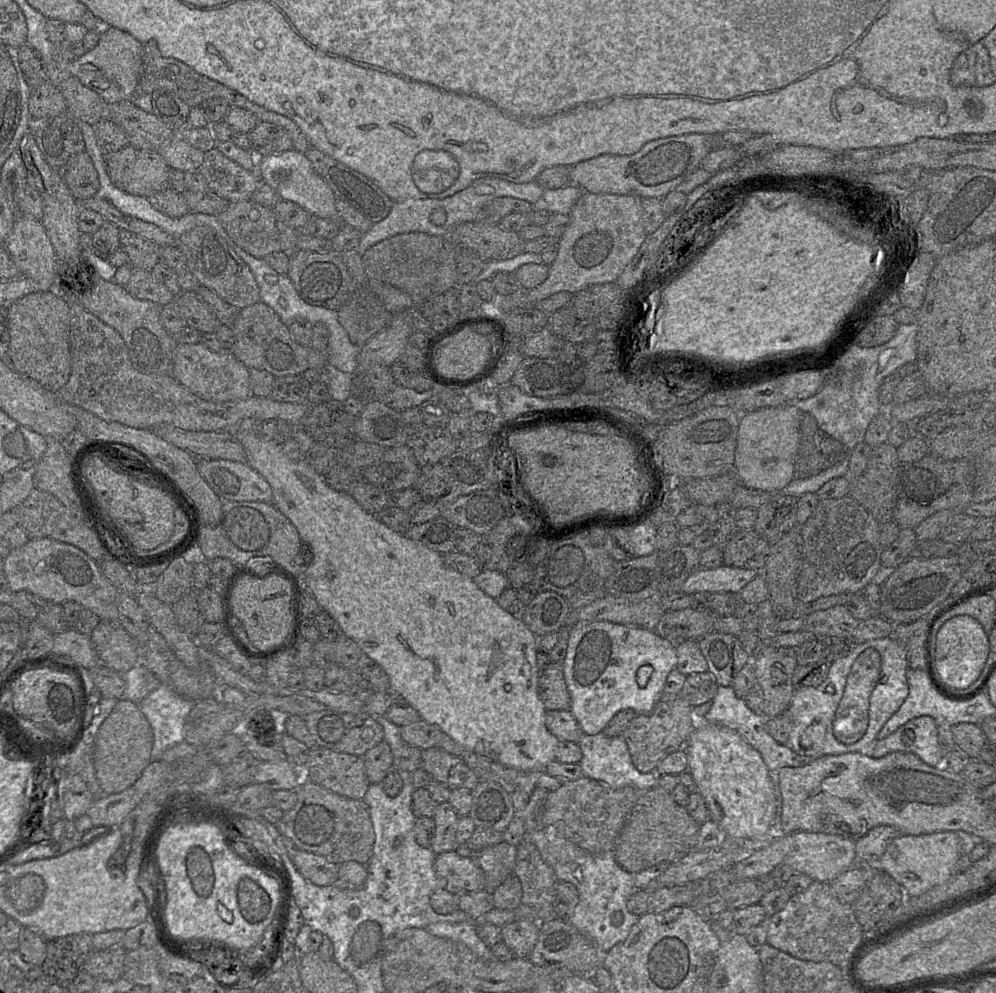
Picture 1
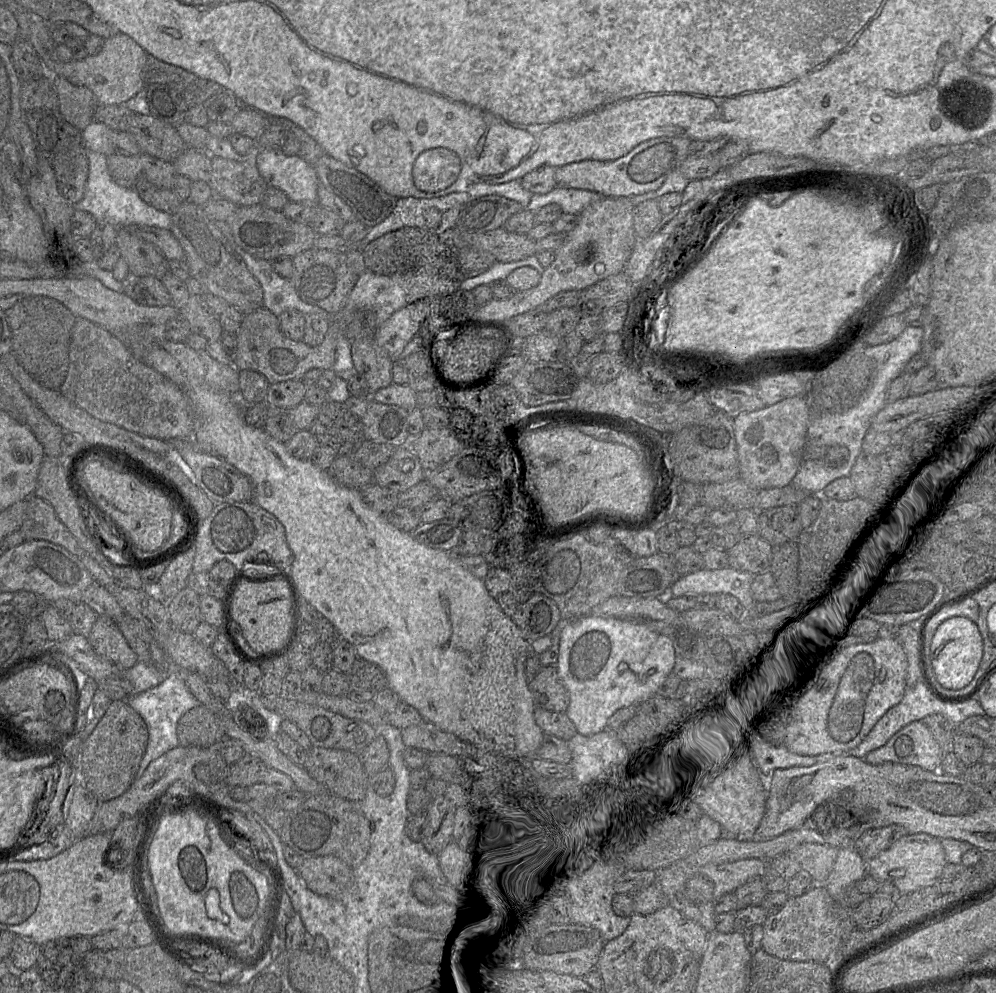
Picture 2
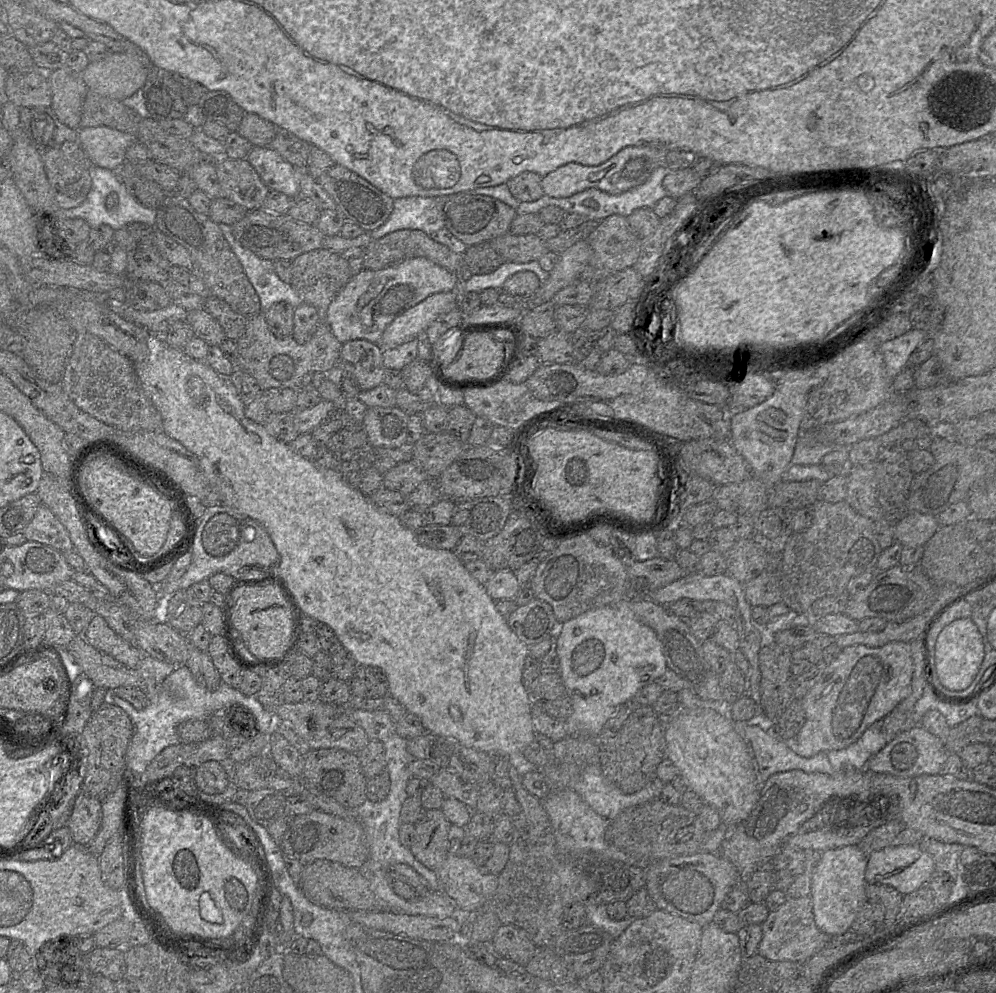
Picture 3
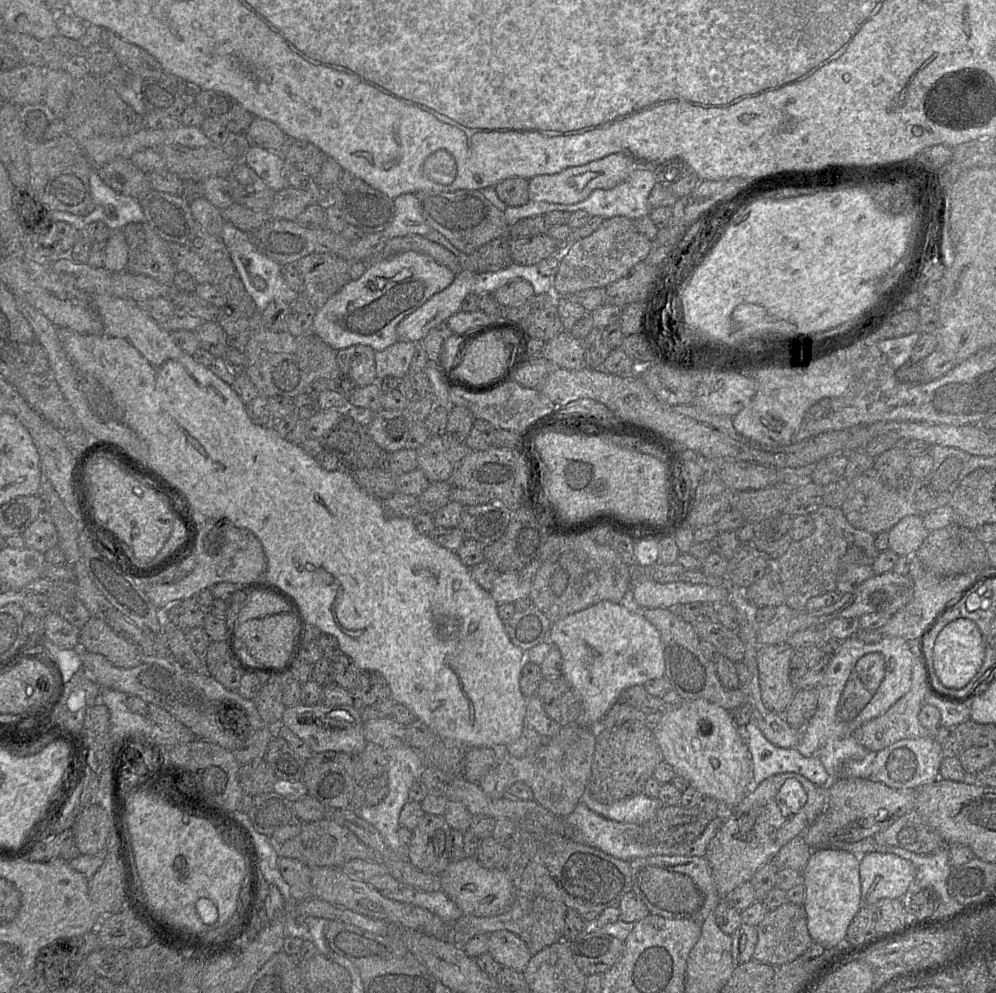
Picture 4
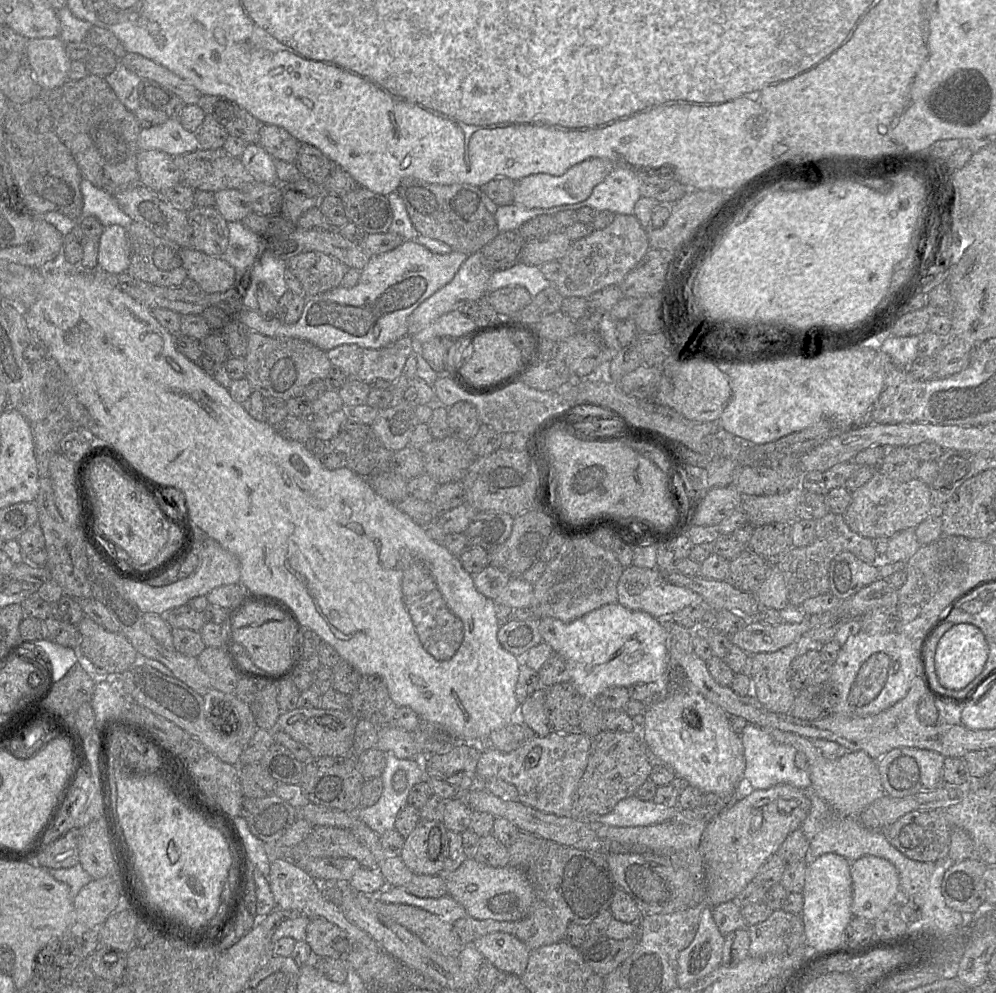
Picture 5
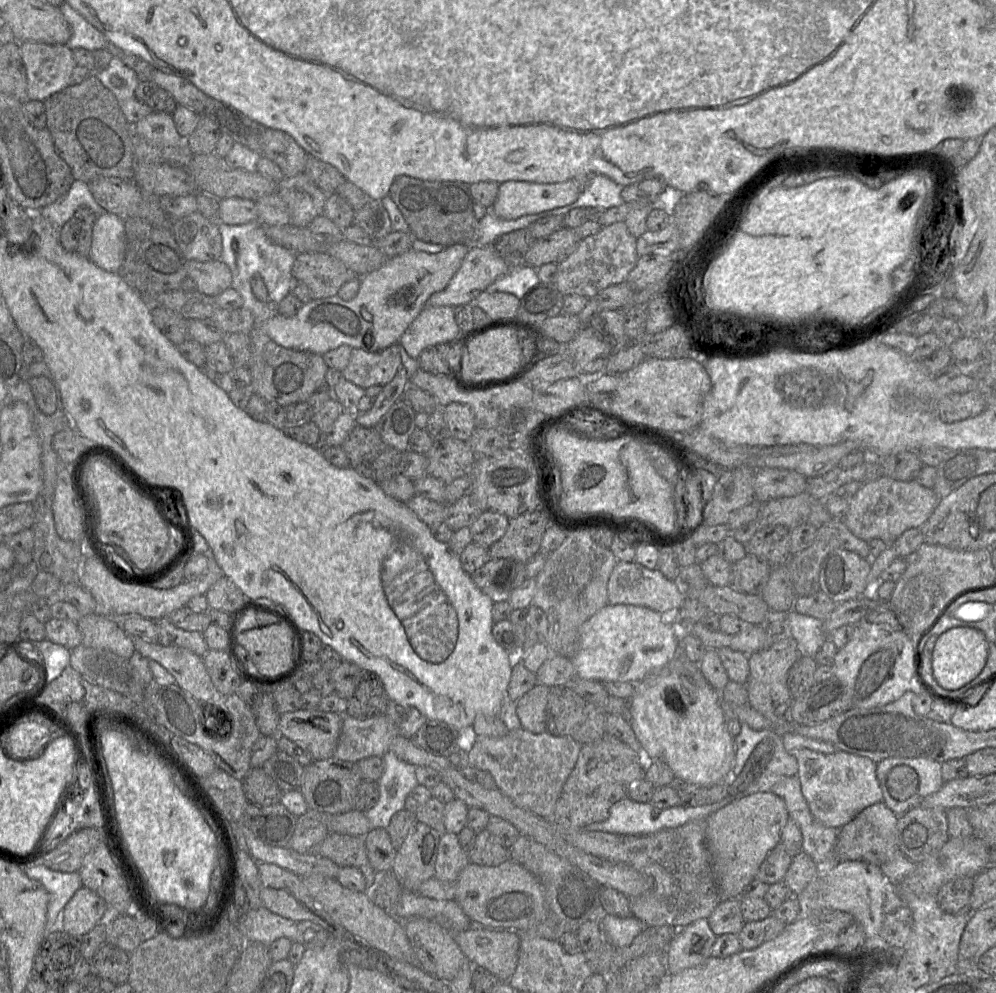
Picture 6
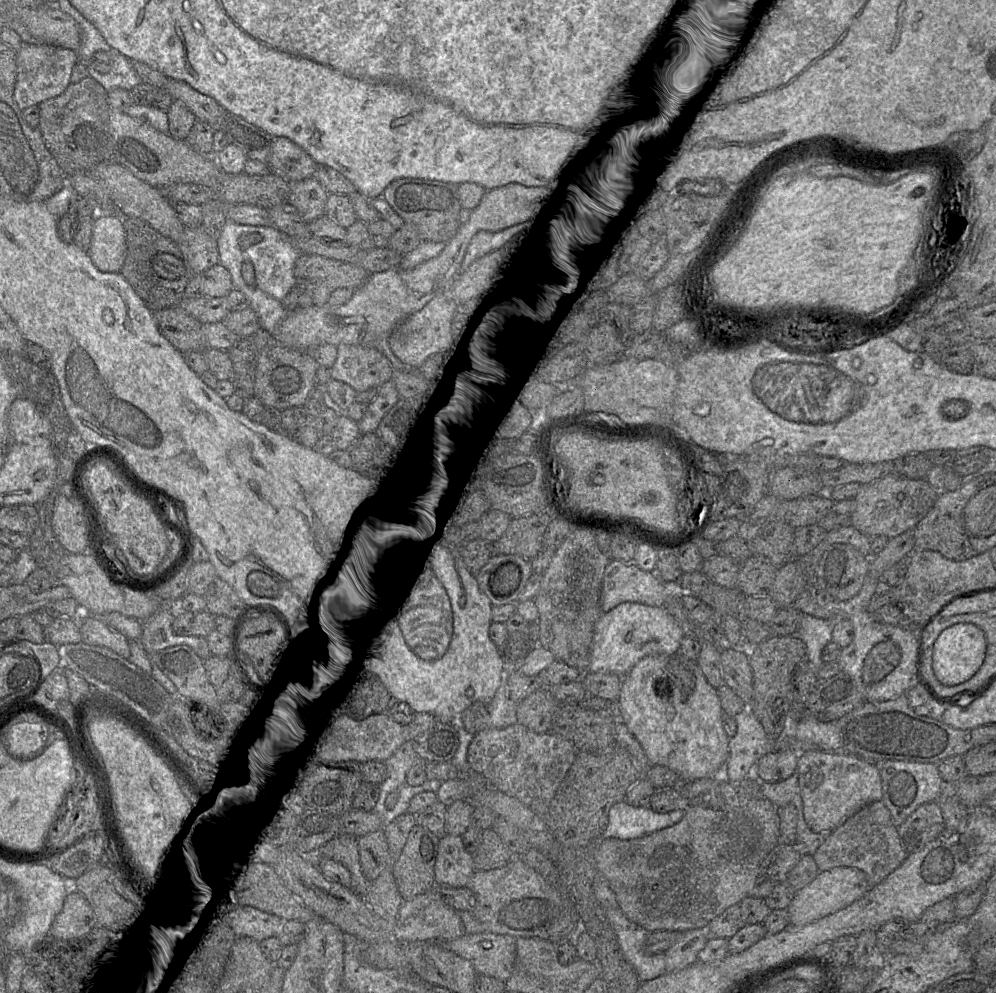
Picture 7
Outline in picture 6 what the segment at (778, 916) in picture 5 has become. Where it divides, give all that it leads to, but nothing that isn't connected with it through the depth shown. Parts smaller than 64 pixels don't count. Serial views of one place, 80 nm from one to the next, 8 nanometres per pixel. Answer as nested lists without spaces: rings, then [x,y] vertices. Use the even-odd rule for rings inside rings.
[[[772,914],[764,920],[745,923],[738,933],[742,950],[754,949],[774,939],[785,927],[786,924]]]

